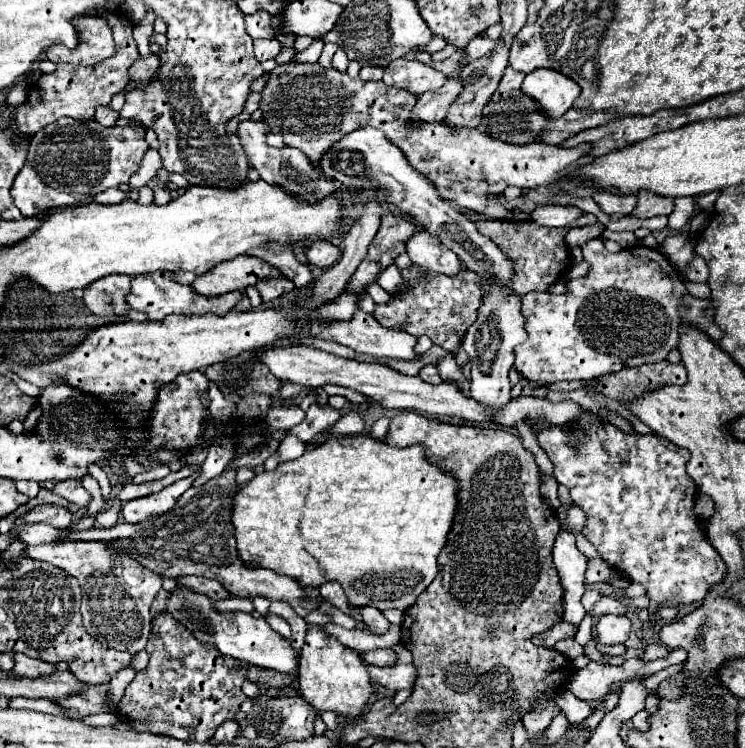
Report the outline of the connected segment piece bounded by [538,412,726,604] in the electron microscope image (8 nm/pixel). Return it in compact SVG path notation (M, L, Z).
M582 412L578 420L566 426L542 426L538 442L554 464L554 478L564 484L576 506L586 514L582 534L596 546L600 556L632 582L644 584L648 598L656 604L690 604L704 600L712 586L726 576L726 564L710 544L694 514L696 484L686 474L690 452L662 440L660 436L624 434L612 424L594 424L594 416Z

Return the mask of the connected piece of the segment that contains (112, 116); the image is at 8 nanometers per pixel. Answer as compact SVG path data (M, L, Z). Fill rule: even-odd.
M98 106L94 118L96 118L96 122L100 122L102 126L112 128L112 126L116 126L116 120L118 120L120 116L118 116L118 112L112 110L110 106Z

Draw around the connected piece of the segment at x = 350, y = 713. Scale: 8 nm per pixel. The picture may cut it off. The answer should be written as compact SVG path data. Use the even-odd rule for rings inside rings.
M310 626L306 632L306 644L298 660L300 692L318 710L332 710L348 720L360 716L366 700L372 694L370 674L360 654L344 646L338 638L328 636L320 626Z

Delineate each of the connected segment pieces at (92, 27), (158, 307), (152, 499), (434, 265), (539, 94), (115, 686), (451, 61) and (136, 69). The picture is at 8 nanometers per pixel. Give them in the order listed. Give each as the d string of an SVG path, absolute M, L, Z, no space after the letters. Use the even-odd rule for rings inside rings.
M82 16L78 20L78 48L66 50L62 46L54 46L46 50L46 58L50 62L66 62L66 64L98 64L116 52L116 44L112 38L112 30L108 22L100 16Z
M152 272L146 276L134 276L132 278L132 286L130 286L130 294L126 296L126 302L130 304L130 308L148 314L150 320L164 320L164 316L170 316L170 314L184 314L184 316L216 314L216 316L224 316L236 306L236 302L240 302L240 298L242 298L240 292L228 292L228 294L214 296L214 298L200 296L190 286L174 282L170 278L170 272Z
M178 480L158 494L126 502L122 508L122 516L130 524L140 524L152 516L160 516L160 514L168 512L170 508L174 508L174 504L176 504L178 496L182 496L182 492L186 492L186 482Z
M416 232L406 242L406 252L416 266L426 270L448 276L454 276L460 270L458 256L450 248L446 248L436 236L430 236L430 232Z
M540 68L524 78L522 92L534 98L540 112L546 112L546 116L550 118L560 118L578 98L580 88L564 74Z
M128 666L128 668L124 668L124 670L120 670L112 680L110 680L110 702L120 702L120 698L122 698L122 694L124 694L124 688L134 680L134 670L132 670L132 666Z
M454 52L450 58L446 58L444 62L430 62L430 66L434 66L436 70L440 70L440 72L444 72L446 76L458 76L458 72L460 72L460 58L462 58L462 52Z
M150 56L150 58L140 58L132 68L130 68L130 80L134 80L138 84L138 88L146 86L148 80L158 72L160 60L158 56Z

